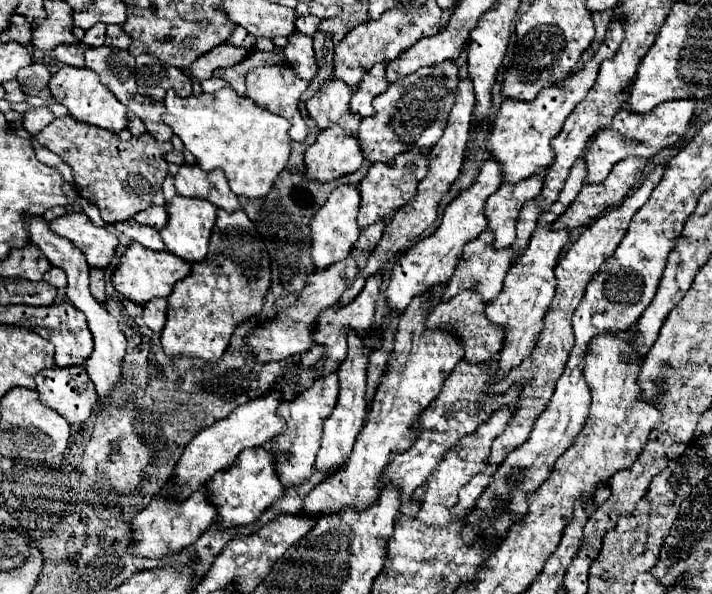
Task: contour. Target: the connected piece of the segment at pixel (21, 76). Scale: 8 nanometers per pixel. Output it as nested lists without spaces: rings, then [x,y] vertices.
[[[34,62],[28,68],[22,68],[18,72],[16,80],[18,80],[18,84],[20,84],[20,88],[22,88],[24,94],[28,94],[28,96],[40,96],[40,98],[50,100],[52,98],[52,94],[48,90],[50,76],[52,74],[50,74],[50,70],[44,64]]]

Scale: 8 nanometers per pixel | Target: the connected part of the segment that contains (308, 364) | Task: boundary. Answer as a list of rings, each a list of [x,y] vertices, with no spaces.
[[[312,346],[306,354],[300,356],[300,366],[302,366],[302,368],[312,368],[312,366],[316,364],[316,360],[318,360],[322,354],[324,354],[324,348]]]

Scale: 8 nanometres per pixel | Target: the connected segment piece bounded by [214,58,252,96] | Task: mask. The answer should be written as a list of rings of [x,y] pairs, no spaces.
[[[246,58],[244,62],[240,62],[240,64],[236,64],[236,66],[228,66],[228,68],[220,68],[220,70],[216,70],[214,76],[226,80],[226,82],[228,82],[240,96],[244,96],[244,94],[246,94],[244,78],[246,78],[246,72],[248,72],[250,68],[252,68],[252,66],[250,66],[250,58]]]

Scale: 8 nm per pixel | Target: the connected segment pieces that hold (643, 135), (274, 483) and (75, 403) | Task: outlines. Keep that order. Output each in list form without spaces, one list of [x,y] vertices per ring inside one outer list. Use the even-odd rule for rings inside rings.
[[[694,100],[664,102],[664,104],[658,104],[656,108],[652,108],[652,112],[648,112],[648,114],[634,114],[626,108],[620,110],[614,116],[612,124],[592,138],[592,142],[584,154],[586,168],[588,168],[586,184],[602,182],[608,176],[608,172],[612,170],[612,166],[626,156],[636,156],[636,158],[648,160],[654,154],[658,154],[662,148],[676,144],[678,138],[684,134],[692,112],[694,112]]]
[[[262,446],[240,452],[232,466],[216,472],[216,476],[212,476],[212,480],[204,484],[204,490],[208,492],[208,500],[216,504],[218,510],[216,524],[222,530],[256,522],[260,514],[270,506],[270,502],[278,500],[284,494],[284,486],[274,472],[274,456]]]
[[[82,366],[48,368],[36,376],[38,400],[64,416],[70,424],[84,422],[98,404],[92,380]]]

